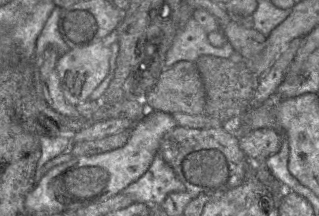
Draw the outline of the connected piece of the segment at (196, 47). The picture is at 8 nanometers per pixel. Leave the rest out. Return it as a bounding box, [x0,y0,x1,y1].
[164,16,238,69]

